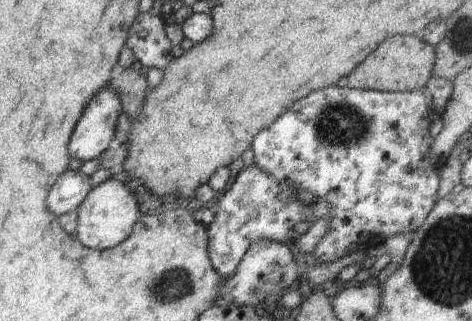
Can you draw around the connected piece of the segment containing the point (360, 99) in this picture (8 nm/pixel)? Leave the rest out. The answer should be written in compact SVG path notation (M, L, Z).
M431 75L427 84L422 89L414 91L401 91L398 93L389 93L385 91L364 91L363 89L350 89L349 87L339 87L331 85L324 89L316 90L292 105L289 105L269 126L260 130L253 138L251 148L254 152L254 163L267 173L274 181L286 182L293 185L296 190L309 190L321 198L325 198L331 208L327 217L331 218L331 225L327 235L323 238L321 244L313 252L316 258L322 264L328 264L331 261L336 261L345 256L345 252L355 244L361 244L363 238L367 236L366 244L370 249L383 241L385 236L391 234L403 234L417 230L423 222L426 221L427 215L431 212L433 205L436 203L436 192L439 190L440 176L439 165L432 165L428 160L428 150L433 144L434 138L429 133L429 128L434 120L439 118L444 112L445 105L449 102L450 94L452 93L452 82L440 79L435 75Z

